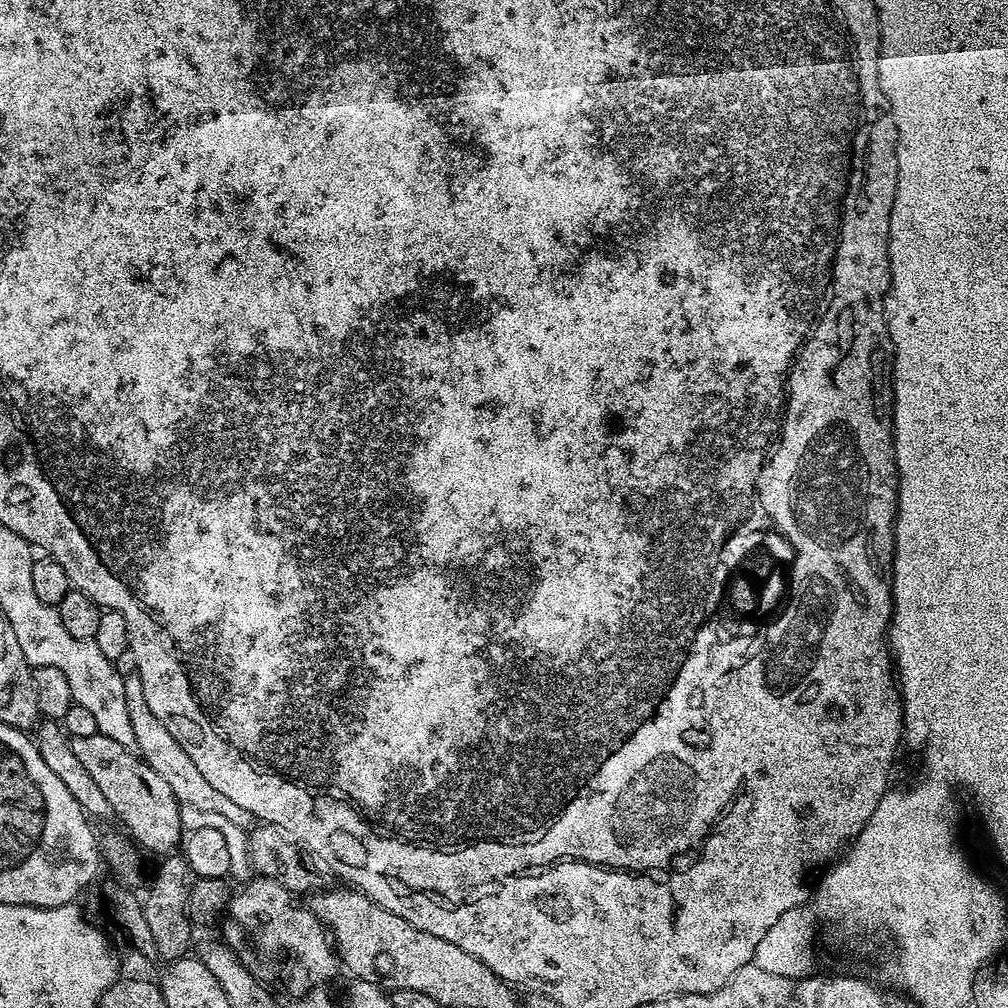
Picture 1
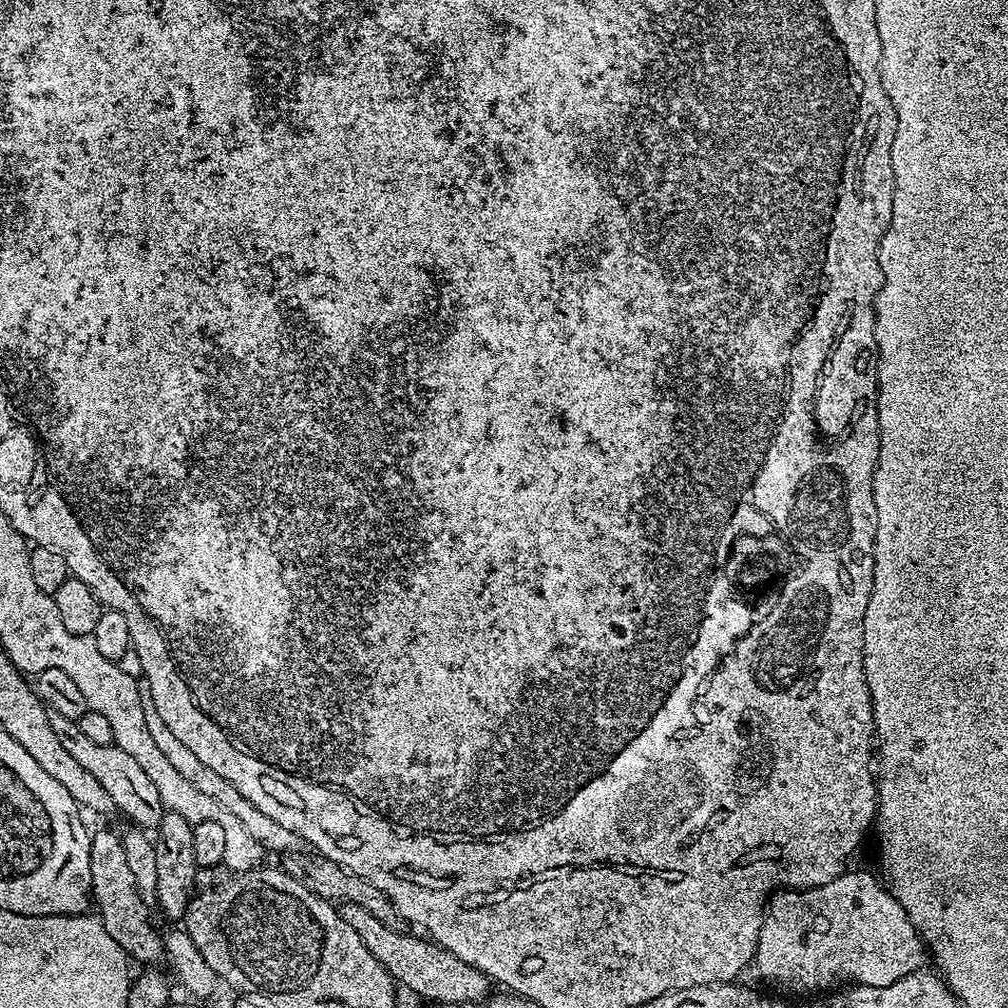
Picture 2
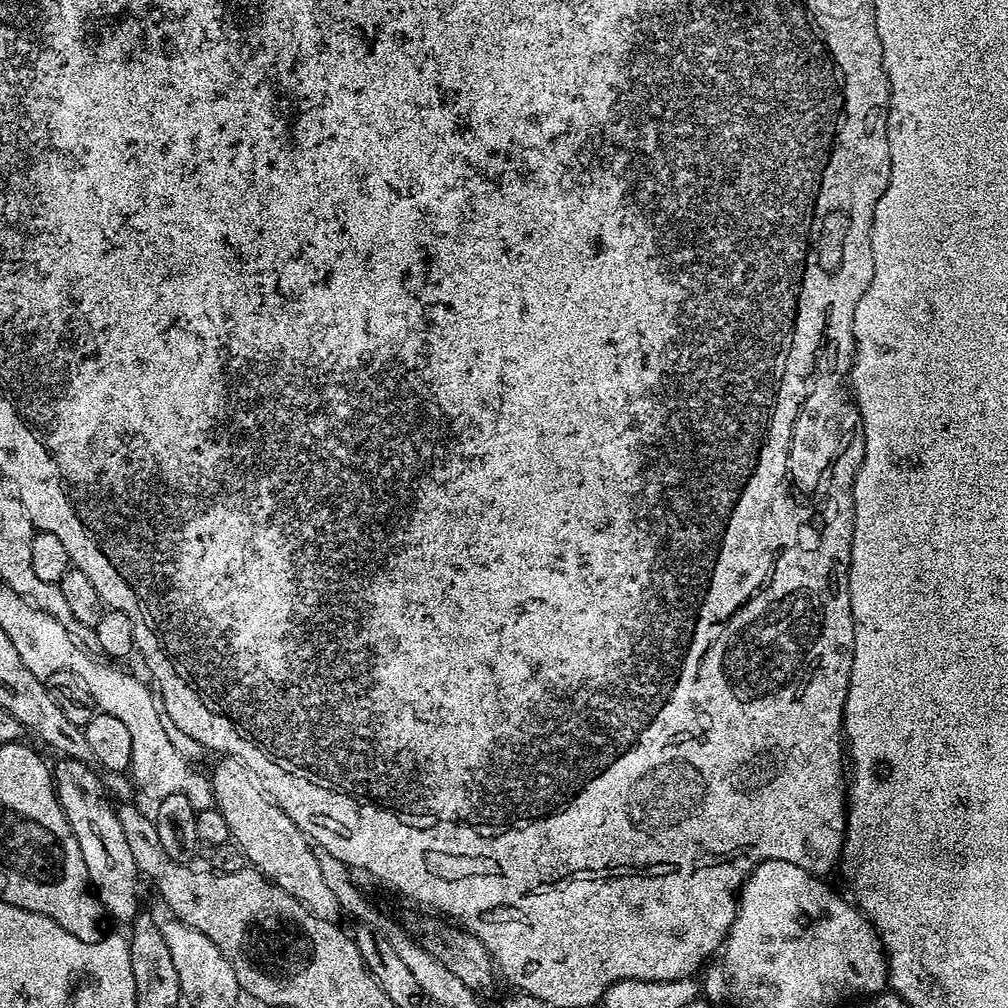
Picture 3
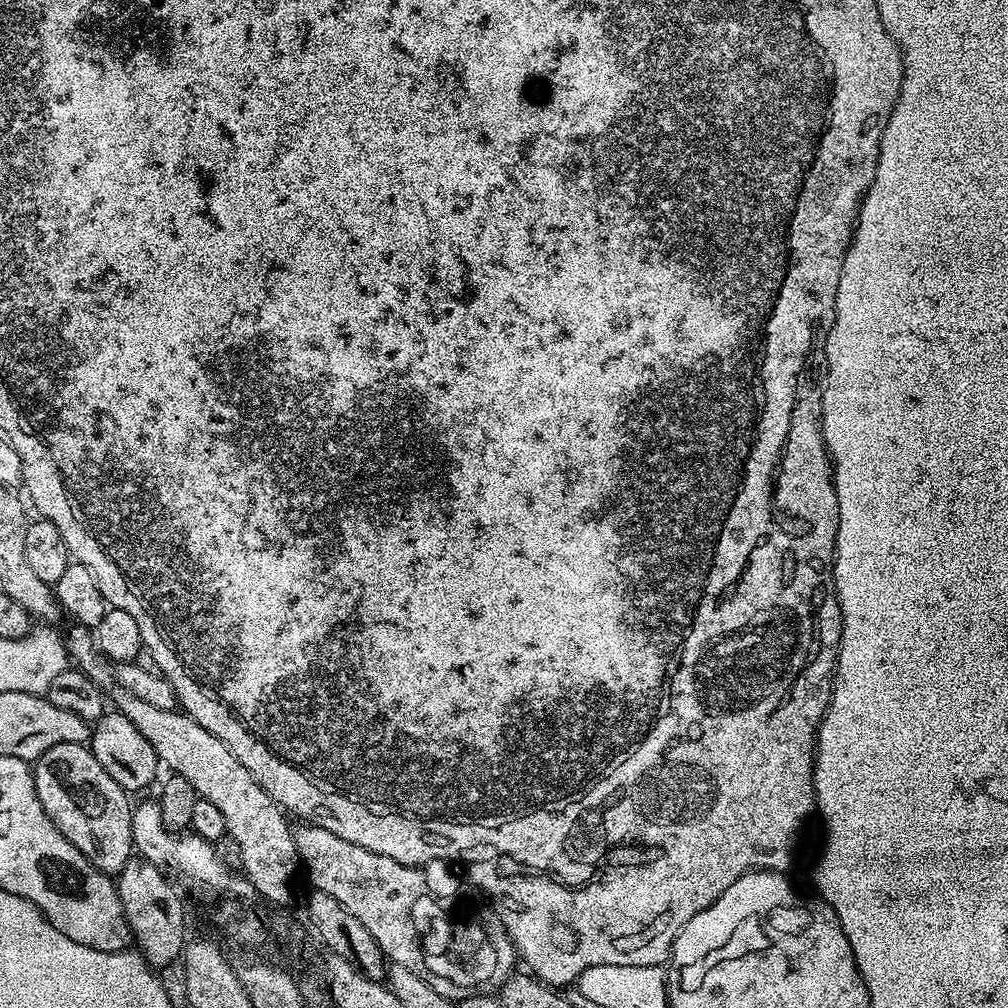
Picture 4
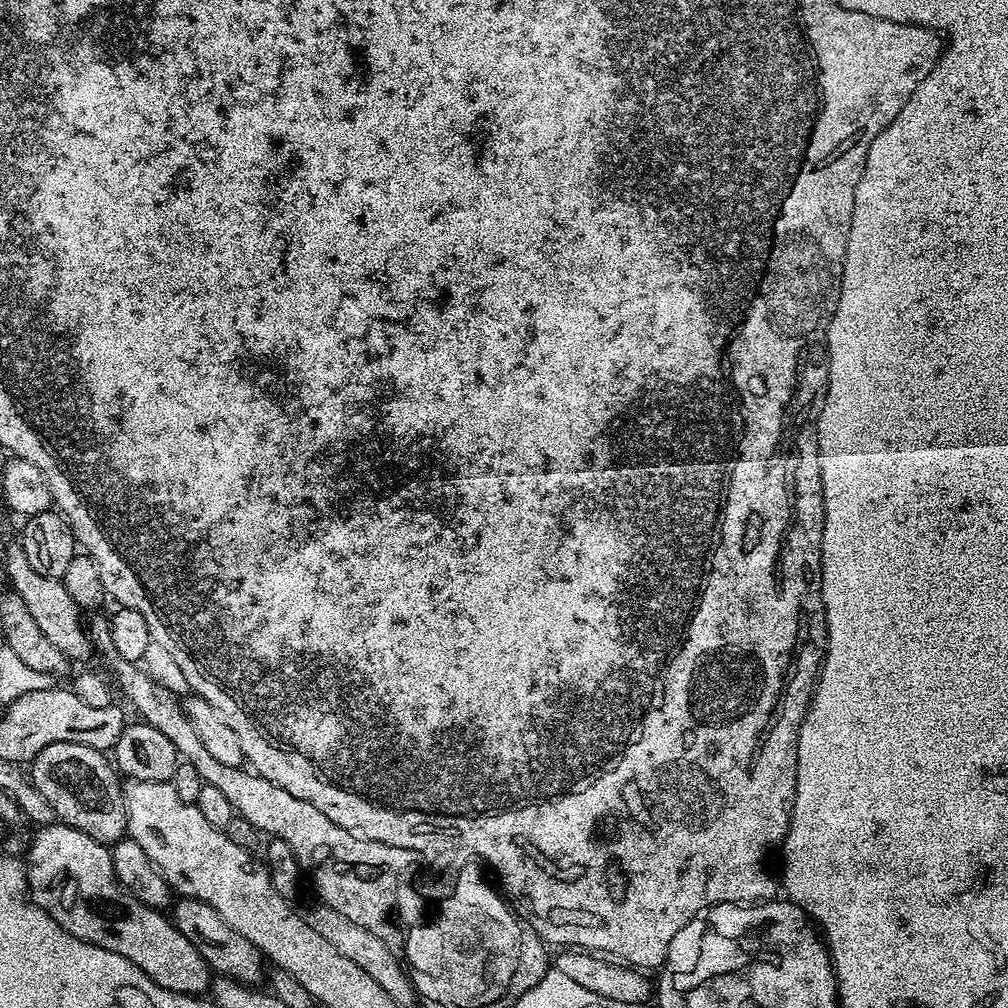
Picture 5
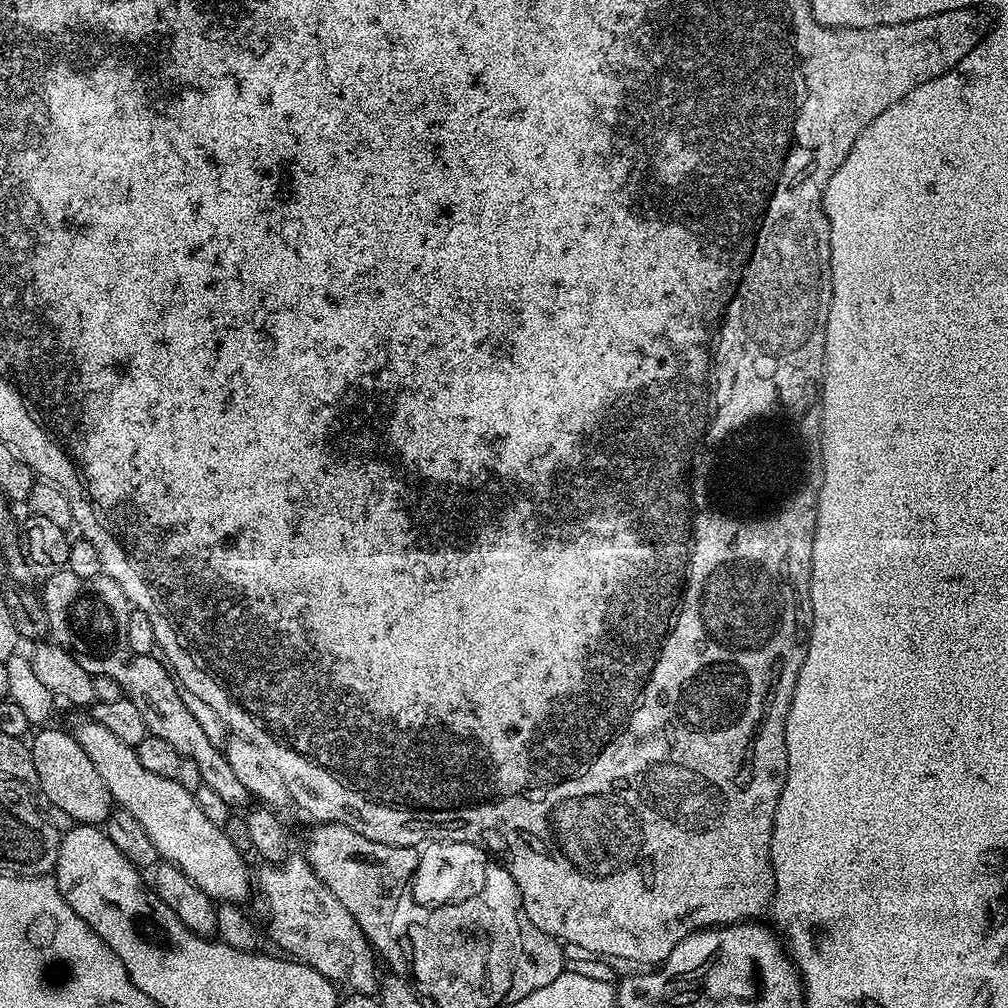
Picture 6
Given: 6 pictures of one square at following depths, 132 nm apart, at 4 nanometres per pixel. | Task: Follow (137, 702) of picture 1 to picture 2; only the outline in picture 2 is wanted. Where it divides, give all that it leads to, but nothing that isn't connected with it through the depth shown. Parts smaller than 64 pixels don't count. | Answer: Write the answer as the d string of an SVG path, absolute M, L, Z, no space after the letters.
M146 682L140 684L140 697L142 698L142 710L146 714L146 726L150 730L150 735L154 738L154 743L158 745L158 750L162 750L163 756L174 765L174 770L178 770L178 774L182 774L182 778L187 778L197 790L202 790L202 794L214 798L214 802L221 803L226 810L230 811L230 814L240 818L242 826L253 835L256 842L262 844L265 851L280 852L279 854L307 851L308 845L301 836L294 834L293 831L287 830L286 827L267 817L252 802L243 798L242 794L230 785L230 782L226 782L215 770L210 770L210 766L205 766L190 749L182 746L182 742L178 742L178 738L171 732L170 726L166 726L166 722L162 722L162 717L159 716L158 710L154 706L150 686Z

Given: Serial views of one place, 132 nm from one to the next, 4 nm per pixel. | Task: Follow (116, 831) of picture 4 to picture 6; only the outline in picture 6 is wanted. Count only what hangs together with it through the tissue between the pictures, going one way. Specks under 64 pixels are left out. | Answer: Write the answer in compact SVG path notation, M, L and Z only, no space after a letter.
M41 727L37 731L40 733L30 740L34 770L38 770L39 791L44 792L48 804L58 806L58 810L66 810L76 824L103 825L114 811L114 801L110 790L106 790L106 782L102 782L102 774L98 774L94 762L90 762L86 750L78 746L71 731L63 732L52 727Z

